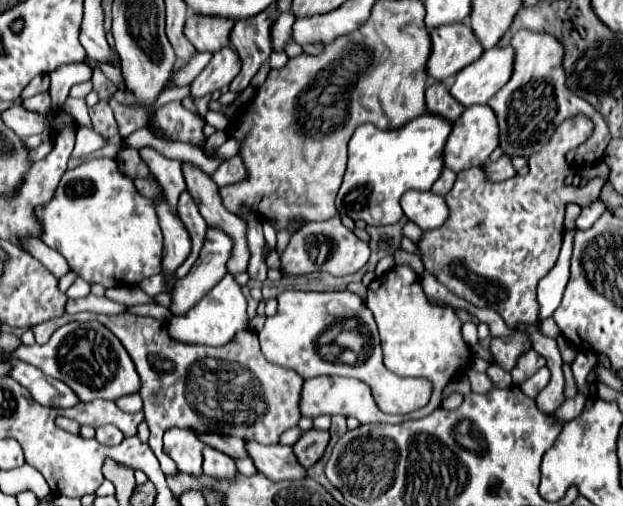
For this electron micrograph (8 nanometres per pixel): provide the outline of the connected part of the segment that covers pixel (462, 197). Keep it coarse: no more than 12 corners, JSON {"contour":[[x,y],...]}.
{"contour":[[566,119],[530,173],[490,183],[460,171],[448,219],[420,239],[454,295],[538,325],[536,285],[554,267],[566,151],[592,123]]}

